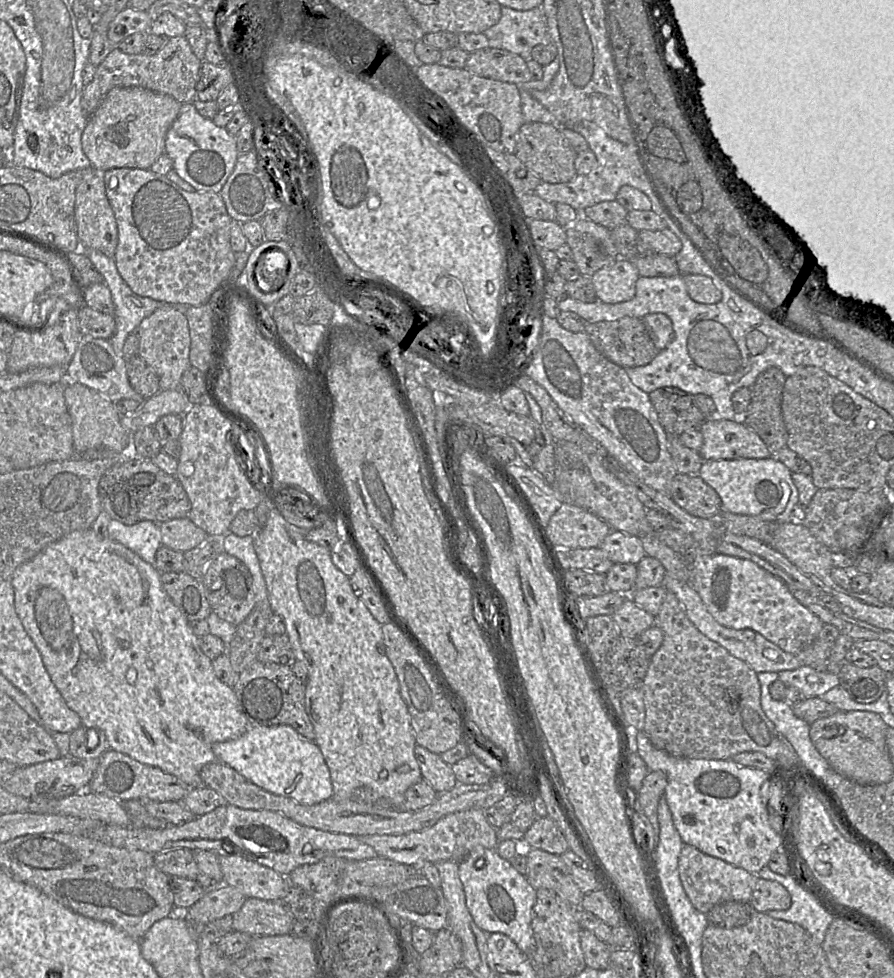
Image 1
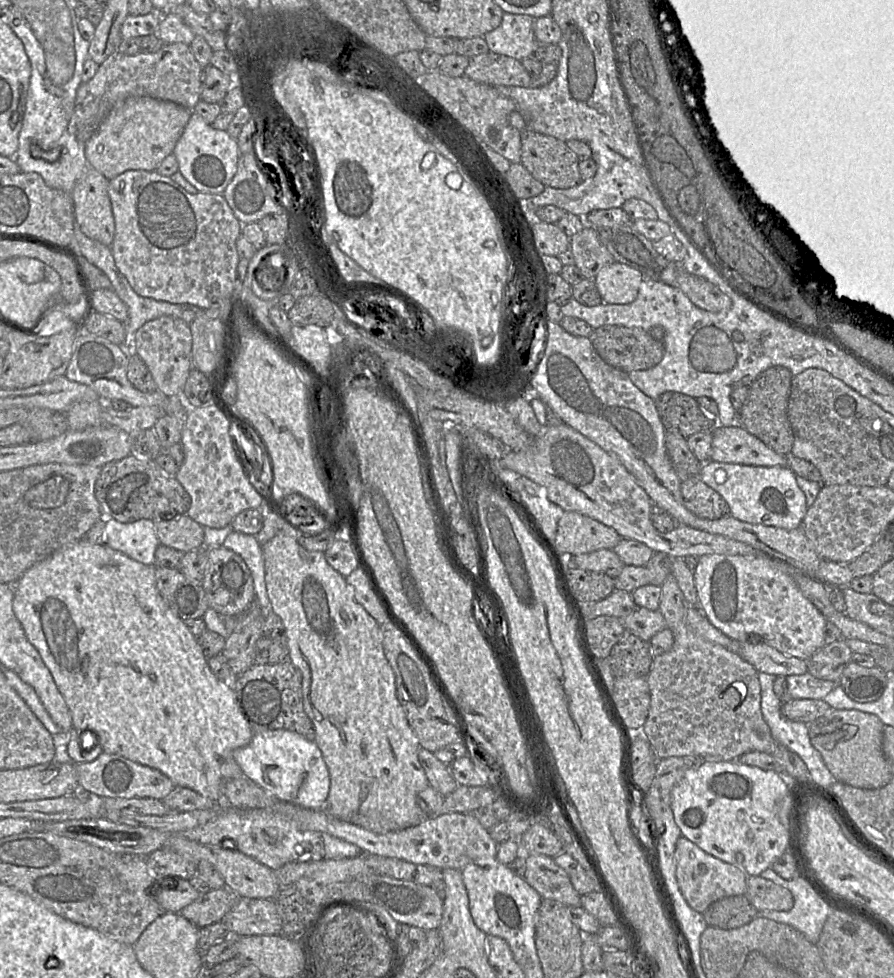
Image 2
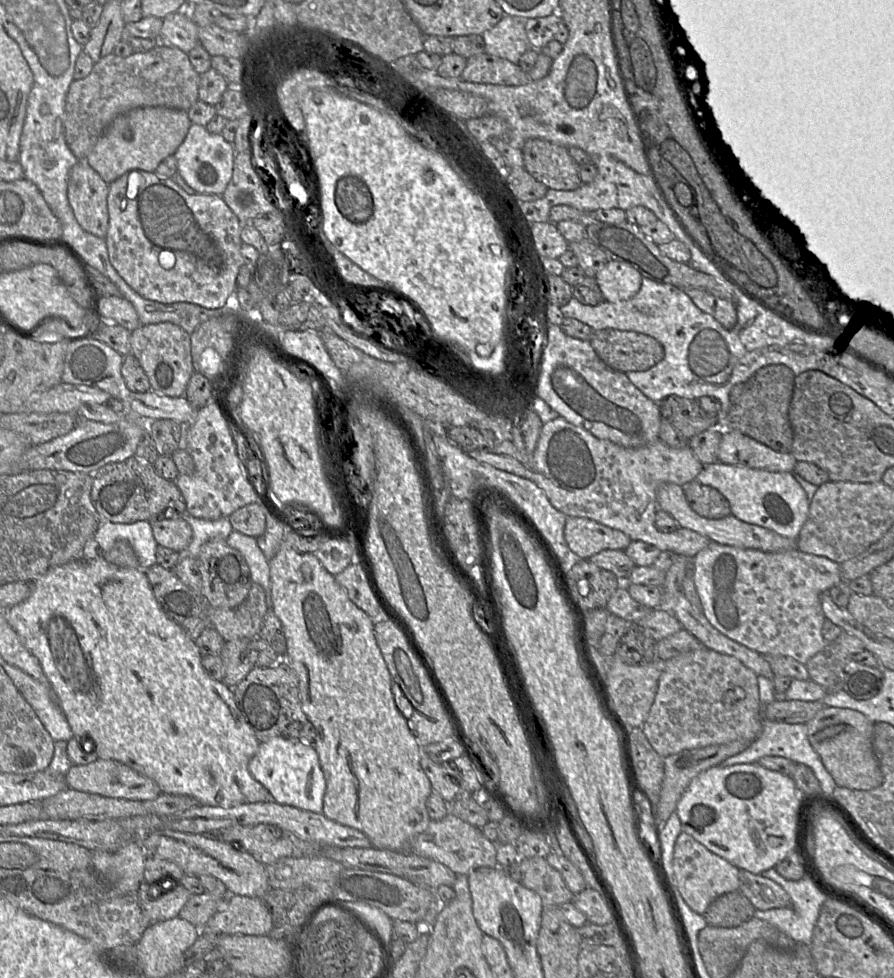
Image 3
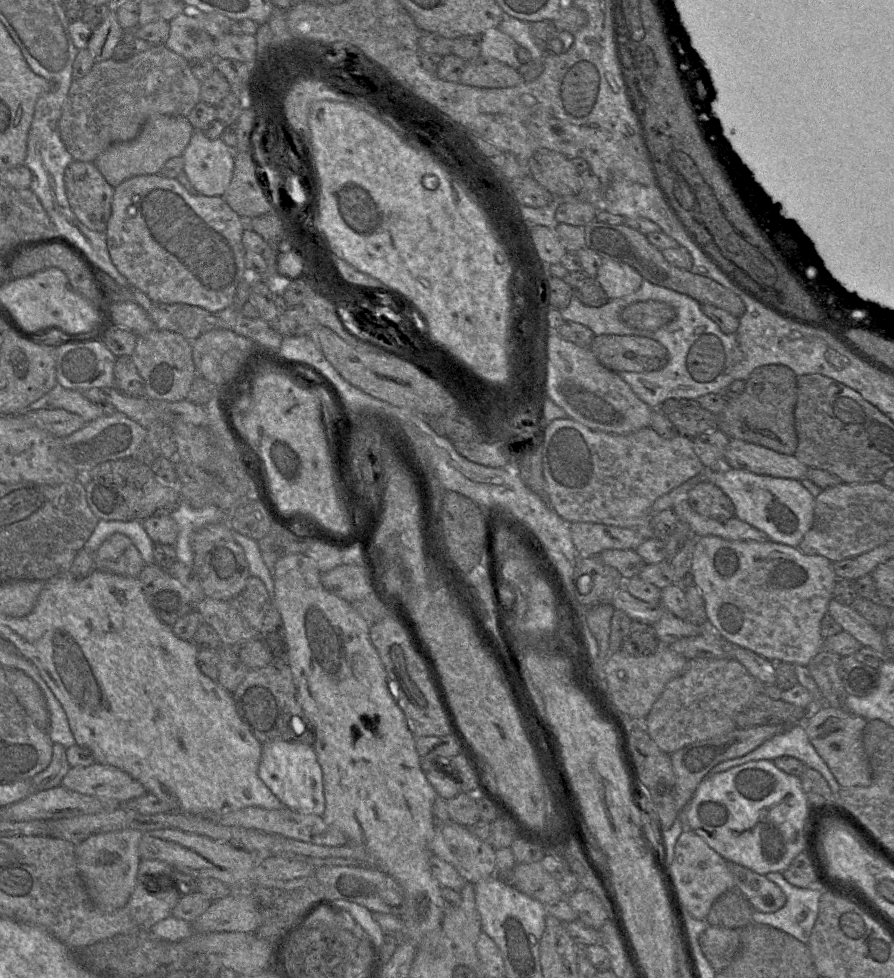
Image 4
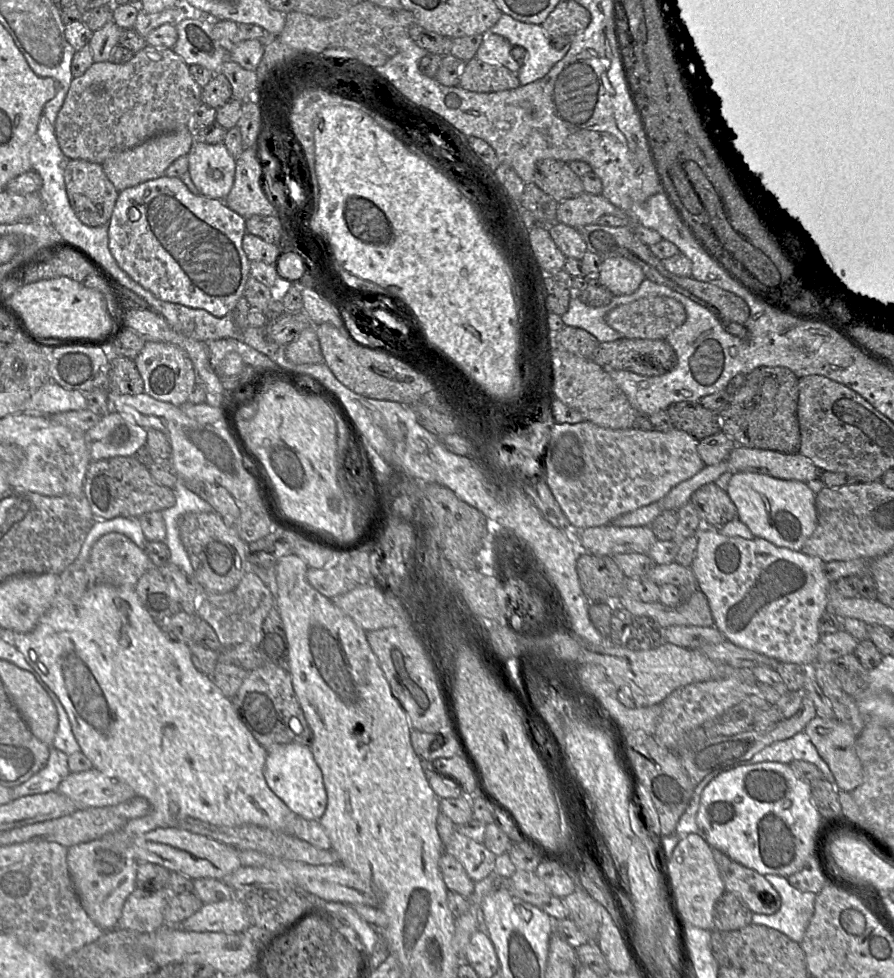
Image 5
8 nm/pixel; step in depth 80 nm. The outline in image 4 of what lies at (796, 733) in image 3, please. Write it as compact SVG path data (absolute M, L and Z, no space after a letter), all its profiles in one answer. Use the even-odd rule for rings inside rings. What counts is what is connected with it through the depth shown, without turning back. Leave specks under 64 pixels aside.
M804 724L792 725L748 754L718 764L708 772L706 777L751 761L773 761L782 756L794 757L807 767L817 770L825 778L833 794L837 794L842 788L810 742Z

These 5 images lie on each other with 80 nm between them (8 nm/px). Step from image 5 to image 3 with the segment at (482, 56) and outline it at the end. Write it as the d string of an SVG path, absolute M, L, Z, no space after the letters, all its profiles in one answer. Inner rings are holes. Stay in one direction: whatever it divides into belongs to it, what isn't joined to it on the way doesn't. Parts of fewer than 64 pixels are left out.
M504 13L496 25L481 34L485 53L518 64L520 57L531 48L524 28L525 19L529 18Z

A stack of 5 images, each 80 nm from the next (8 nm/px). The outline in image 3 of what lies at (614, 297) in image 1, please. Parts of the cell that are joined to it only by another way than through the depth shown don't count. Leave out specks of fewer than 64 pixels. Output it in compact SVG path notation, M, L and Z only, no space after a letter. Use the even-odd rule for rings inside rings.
M607 261L595 276L604 300L609 302L626 301L634 297L642 279L636 269L620 261Z

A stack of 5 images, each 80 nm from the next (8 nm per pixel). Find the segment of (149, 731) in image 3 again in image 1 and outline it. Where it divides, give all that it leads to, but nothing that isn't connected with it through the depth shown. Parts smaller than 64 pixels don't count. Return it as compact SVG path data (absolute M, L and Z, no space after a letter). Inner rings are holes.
M91 528L74 531L48 545L31 560L20 565L10 579L14 590L14 607L22 625L37 646L52 682L58 688L67 705L81 718L81 725L105 733L109 748L129 755L131 758L177 777L190 788L203 785L202 768L217 761L212 747L216 743L239 738L250 725L242 712L235 691L216 676L212 660L201 650L199 638L192 632L190 622L174 605L161 583L161 573L119 542L96 533Z

